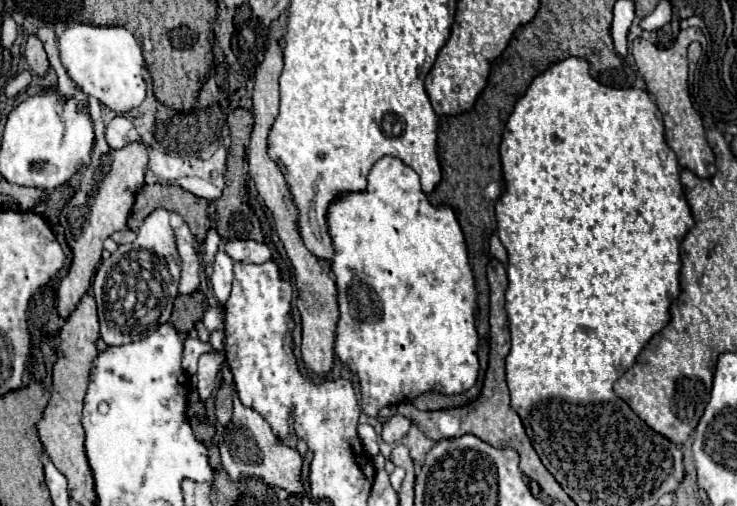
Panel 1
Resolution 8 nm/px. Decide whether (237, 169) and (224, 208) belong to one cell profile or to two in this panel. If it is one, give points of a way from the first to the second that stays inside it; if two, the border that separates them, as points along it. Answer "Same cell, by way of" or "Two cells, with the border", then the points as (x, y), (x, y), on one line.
Same cell, by way of (232, 189)

